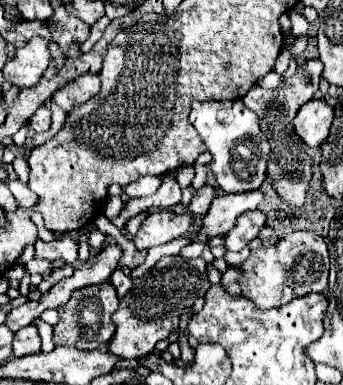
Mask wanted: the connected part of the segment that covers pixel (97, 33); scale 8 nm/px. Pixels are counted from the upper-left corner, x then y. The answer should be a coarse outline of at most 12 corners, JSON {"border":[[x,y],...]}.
{"border":[[101,16],[91,26],[91,36],[85,40],[93,46],[111,20]]}

